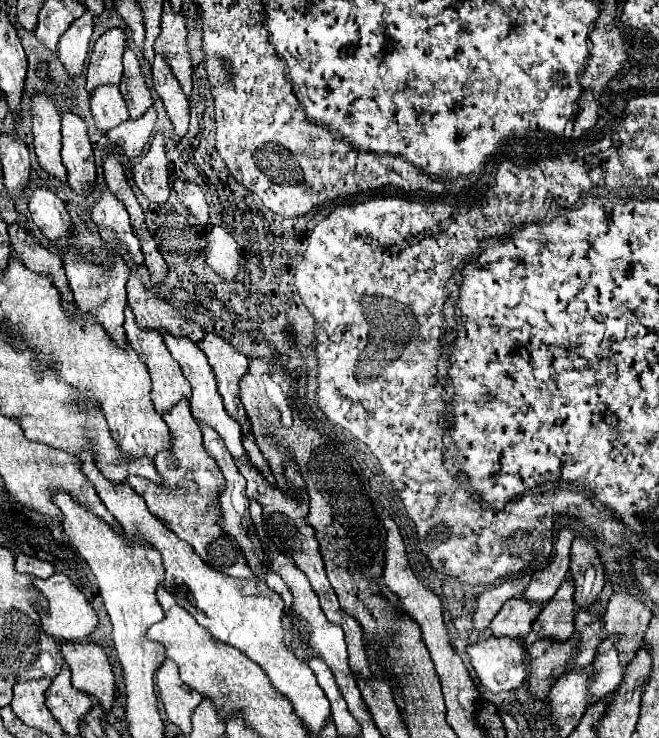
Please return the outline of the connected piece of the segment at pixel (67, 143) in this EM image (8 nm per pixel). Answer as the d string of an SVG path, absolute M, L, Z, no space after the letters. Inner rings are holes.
M72 112L62 114L62 162L68 172L68 186L76 194L86 194L96 180L94 152L84 120Z

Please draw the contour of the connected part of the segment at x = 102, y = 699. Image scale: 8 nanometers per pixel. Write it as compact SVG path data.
M64 642L62 656L72 670L72 686L92 694L104 712L110 712L116 696L116 682L102 646L90 642Z

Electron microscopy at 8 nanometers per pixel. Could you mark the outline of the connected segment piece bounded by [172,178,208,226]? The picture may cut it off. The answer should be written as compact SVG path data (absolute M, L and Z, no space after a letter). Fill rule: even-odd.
M176 178L172 182L172 188L178 192L178 198L190 208L192 216L200 222L200 224L208 224L208 204L206 204L206 194L202 190L200 184L190 182L190 180L180 180Z

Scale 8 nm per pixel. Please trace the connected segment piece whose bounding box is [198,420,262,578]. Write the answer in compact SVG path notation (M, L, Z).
M198 420L198 424L200 424L200 432L202 432L202 438L204 438L204 450L216 460L216 464L220 466L220 470L222 470L222 474L224 474L224 478L226 478L226 488L224 488L224 492L220 494L220 526L222 526L222 530L226 532L226 534L230 534L230 536L234 536L236 538L236 542L240 544L240 548L242 548L242 552L244 552L244 558L246 558L246 562L248 562L248 566L250 566L250 570L254 572L254 576L256 578L262 578L262 546L260 546L260 540L258 538L252 538L254 536L254 524L252 524L252 518L250 518L250 510L248 510L248 498L246 498L246 494L244 494L244 484L246 484L246 480L242 478L242 474L238 472L238 468L236 468L236 464L234 464L234 458L230 456L230 452L226 452L226 446L222 444L222 440L218 440L218 434L208 426L208 424L202 424L200 420Z

